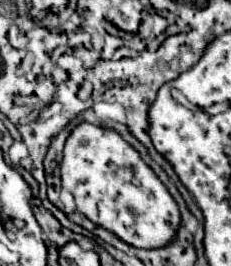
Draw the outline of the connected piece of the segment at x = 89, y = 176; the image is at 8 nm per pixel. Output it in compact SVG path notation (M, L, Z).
M90 122L78 124L66 140L60 174L62 188L74 196L78 212L96 226L114 232L126 244L152 250L174 240L180 226L178 204L154 170L116 130Z

